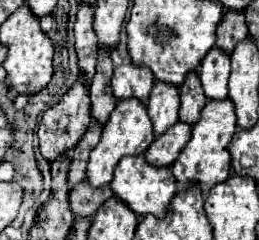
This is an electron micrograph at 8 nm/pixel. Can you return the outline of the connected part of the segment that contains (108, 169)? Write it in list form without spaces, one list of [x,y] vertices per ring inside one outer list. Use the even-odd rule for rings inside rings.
[[[136,97],[120,99],[116,103],[116,109],[112,111],[112,115],[108,117],[108,121],[106,121],[106,125],[102,129],[100,143],[90,153],[86,179],[92,183],[92,187],[102,187],[102,185],[110,183],[118,161],[124,155],[140,155],[140,153],[144,153],[148,149],[150,141],[154,141],[154,131],[152,131],[152,121],[148,117],[146,105]]]

